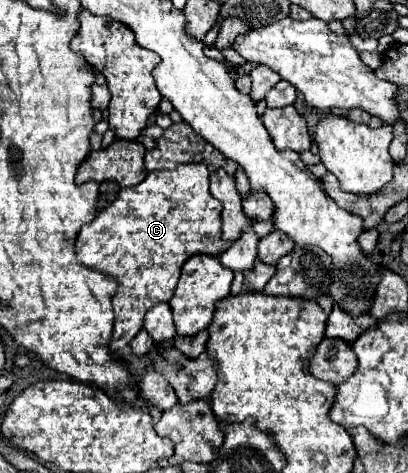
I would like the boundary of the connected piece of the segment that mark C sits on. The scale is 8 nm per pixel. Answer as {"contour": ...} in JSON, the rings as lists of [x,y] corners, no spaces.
{"contour":[[[182,164],[178,170],[160,170],[148,172],[148,176],[130,188],[122,188],[118,198],[102,210],[92,222],[84,224],[76,238],[76,256],[80,264],[102,272],[118,282],[118,292],[112,296],[116,320],[110,340],[112,352],[122,352],[128,348],[132,338],[142,330],[144,316],[150,308],[160,302],[170,302],[174,296],[180,268],[192,254],[210,254],[218,256],[228,248],[228,242],[220,238],[220,212],[222,204],[208,190],[208,168],[206,164]]]}

